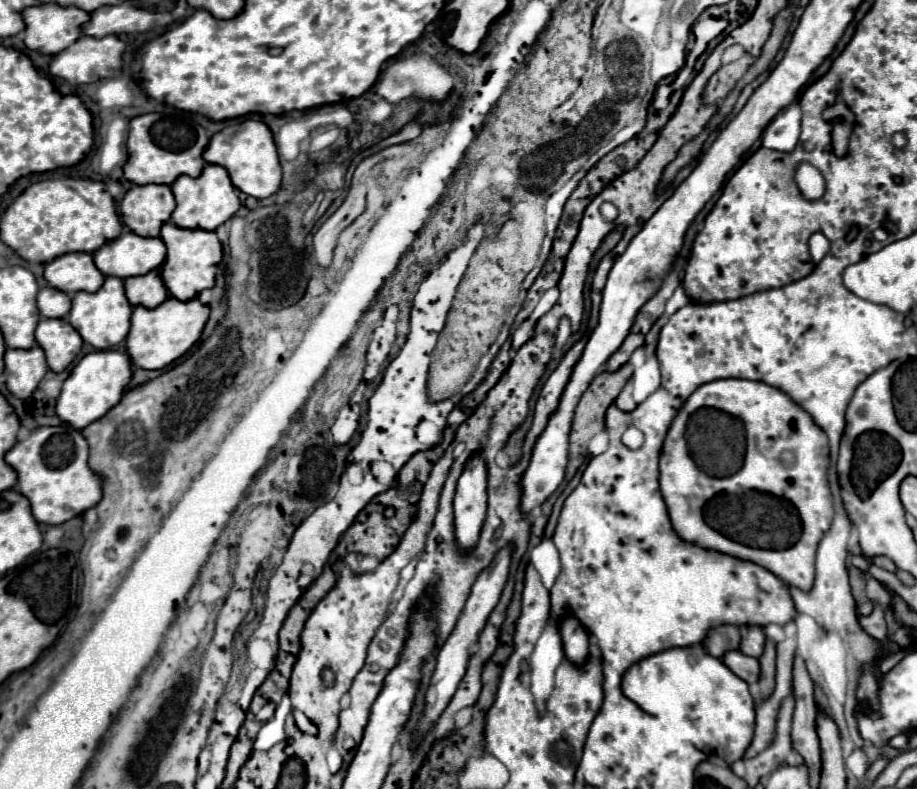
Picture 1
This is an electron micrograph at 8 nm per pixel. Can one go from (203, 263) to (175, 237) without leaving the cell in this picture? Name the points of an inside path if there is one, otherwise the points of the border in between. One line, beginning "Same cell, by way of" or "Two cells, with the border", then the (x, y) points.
Same cell, by way of (185, 255)

